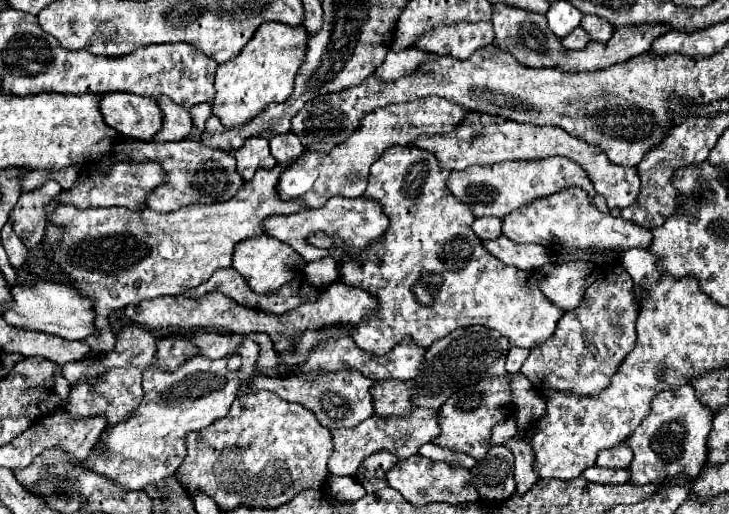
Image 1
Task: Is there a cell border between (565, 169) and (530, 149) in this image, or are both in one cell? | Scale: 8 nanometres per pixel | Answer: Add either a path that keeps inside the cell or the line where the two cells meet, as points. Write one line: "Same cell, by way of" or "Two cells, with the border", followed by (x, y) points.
Two cells, with the border (478, 165), (494, 165), (510, 160), (532, 161), (556, 156), (564, 157), (581, 165), (591, 178), (596, 193)

